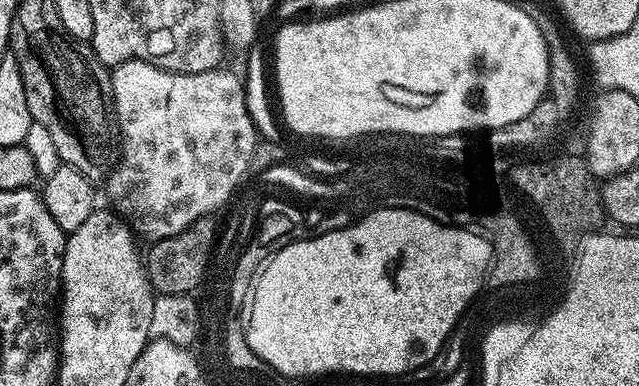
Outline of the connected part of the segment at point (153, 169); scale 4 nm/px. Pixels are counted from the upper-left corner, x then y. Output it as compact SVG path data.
M132 59L126 63L120 63L111 71L111 82L113 93L111 96L111 107L115 112L115 127L119 132L119 158L112 171L104 180L103 186L109 194L112 210L116 211L130 228L138 236L146 235L149 241L166 239L172 235L177 235L187 229L187 213L195 213L195 191L209 191L211 185L219 185L217 191L221 191L221 179L242 179L250 174L249 162L255 150L255 145L259 142L259 136L255 124L252 123L248 115L246 96L246 84L241 83L237 75L232 75L226 69L214 69L203 73L191 73L190 75L179 75L175 71L165 71L161 67L151 65L142 59Z

